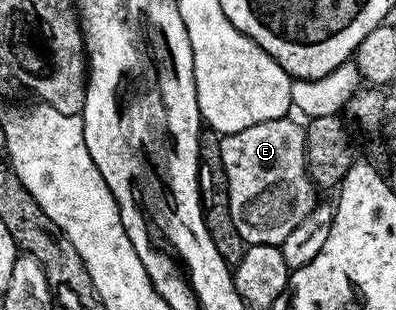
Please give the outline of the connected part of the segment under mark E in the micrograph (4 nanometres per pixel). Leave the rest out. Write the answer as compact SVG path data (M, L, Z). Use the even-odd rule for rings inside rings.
M285 116L266 120L220 139L222 164L228 177L230 216L234 216L234 228L248 246L279 246L318 205L318 190L308 174L306 130L290 119Z

